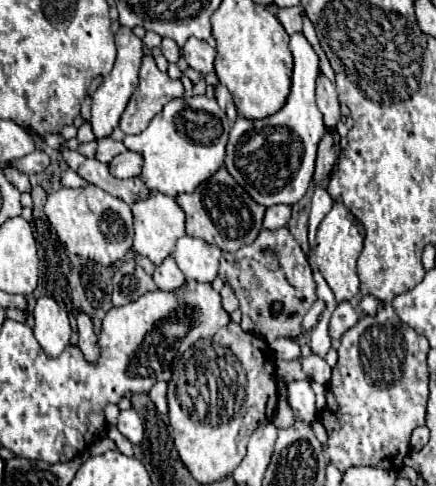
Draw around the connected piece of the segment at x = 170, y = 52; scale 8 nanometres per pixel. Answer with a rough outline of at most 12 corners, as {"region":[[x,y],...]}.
{"region":[[165,37],[161,51],[169,63],[179,61],[179,45]]}

